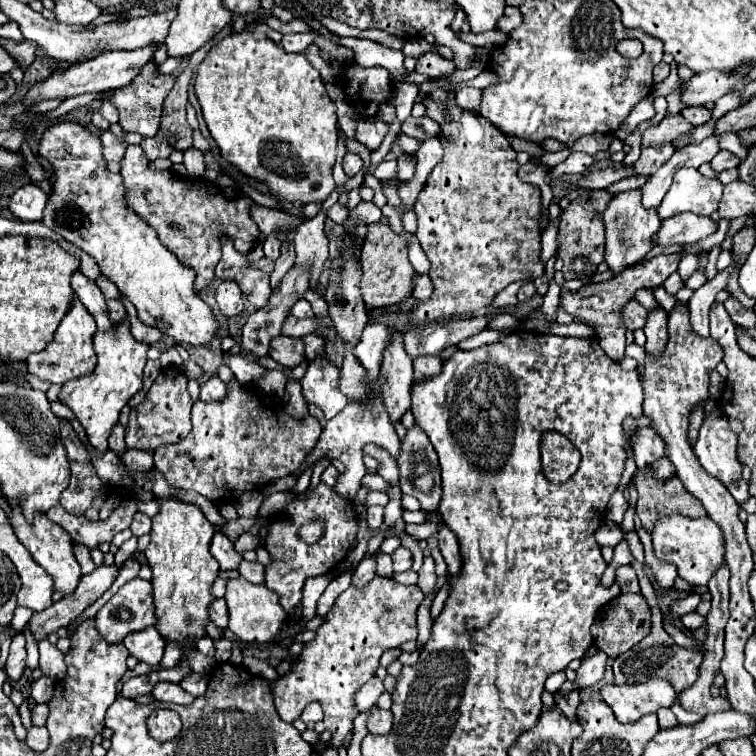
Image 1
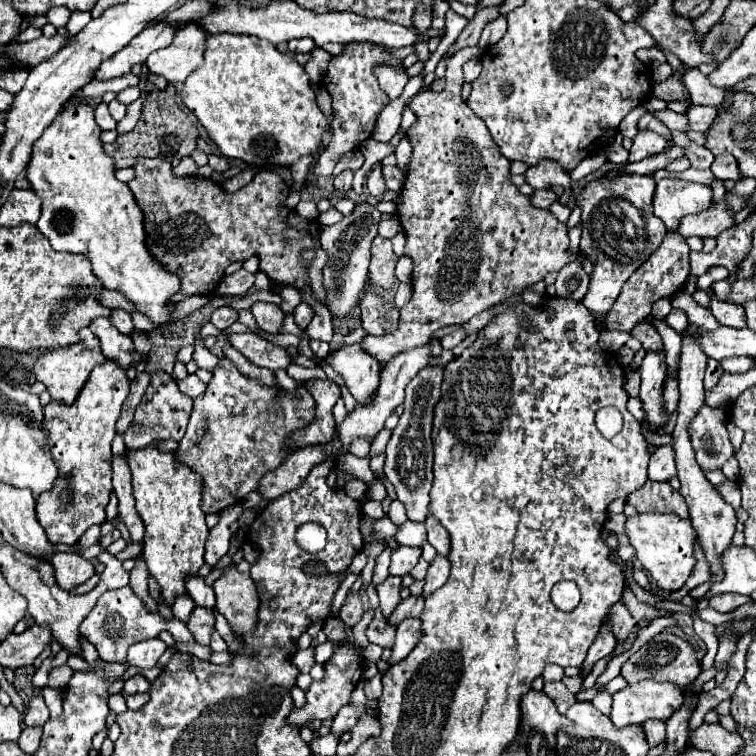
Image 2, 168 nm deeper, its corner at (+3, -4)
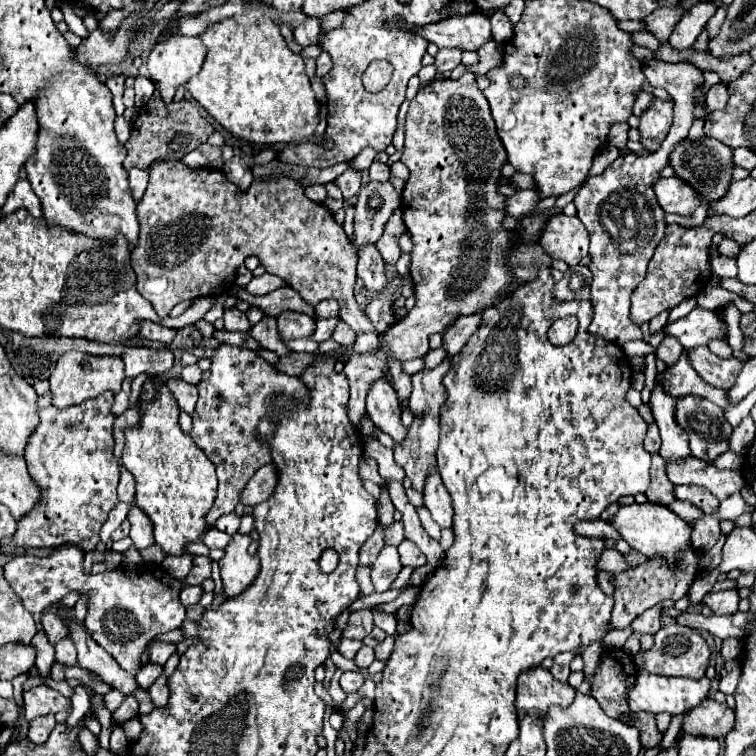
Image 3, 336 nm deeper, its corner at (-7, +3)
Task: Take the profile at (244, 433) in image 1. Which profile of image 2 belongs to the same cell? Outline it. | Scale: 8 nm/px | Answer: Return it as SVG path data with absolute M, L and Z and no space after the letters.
M221 357L217 367L213 369L213 377L207 383L207 389L201 397L195 399L193 413L189 419L189 427L185 437L179 443L179 449L175 451L177 459L181 463L187 463L193 471L197 471L203 477L205 491L203 491L203 513L221 513L229 505L237 505L245 499L247 493L257 489L257 483L261 475L267 471L273 471L273 467L279 467L283 459L289 455L285 447L285 439L295 431L311 423L315 417L315 401L305 391L305 387L297 387L295 393L285 391L281 387L267 387L259 385L253 379L247 379L239 373L239 369L229 361L227 357Z

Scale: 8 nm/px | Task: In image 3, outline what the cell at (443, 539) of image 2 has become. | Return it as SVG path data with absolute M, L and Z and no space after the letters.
M431 468L431 476L427 478L425 490L423 490L423 498L425 498L425 506L431 510L433 520L441 526L441 528L451 528L453 526L453 504L451 504L451 496L445 490L439 474L435 468Z

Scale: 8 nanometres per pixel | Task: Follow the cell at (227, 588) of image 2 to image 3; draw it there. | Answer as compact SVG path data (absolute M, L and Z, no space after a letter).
M233 534L231 544L225 548L225 556L219 560L221 580L227 598L235 598L237 594L241 594L249 584L253 584L261 570L259 558L247 554L249 544L249 534Z

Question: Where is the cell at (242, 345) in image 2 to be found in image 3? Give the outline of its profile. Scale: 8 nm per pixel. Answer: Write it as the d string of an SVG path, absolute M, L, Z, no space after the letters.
M217 330L215 338L219 342L225 344L233 344L233 346L245 346L251 350L261 350L261 344L249 334L249 332L227 332L227 330Z

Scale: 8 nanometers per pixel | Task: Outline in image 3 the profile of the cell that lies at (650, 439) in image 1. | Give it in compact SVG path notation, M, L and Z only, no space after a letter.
M693 456L667 462L667 476L673 484L703 486L719 500L729 498L745 486L745 480L737 470L717 470L715 466Z

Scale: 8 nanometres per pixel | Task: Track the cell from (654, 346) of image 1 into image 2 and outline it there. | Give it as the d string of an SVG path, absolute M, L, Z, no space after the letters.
M663 351L659 353L647 353L641 363L641 393L639 399L643 403L645 421L653 431L665 427L665 411L661 411L661 387L665 383L667 365Z

